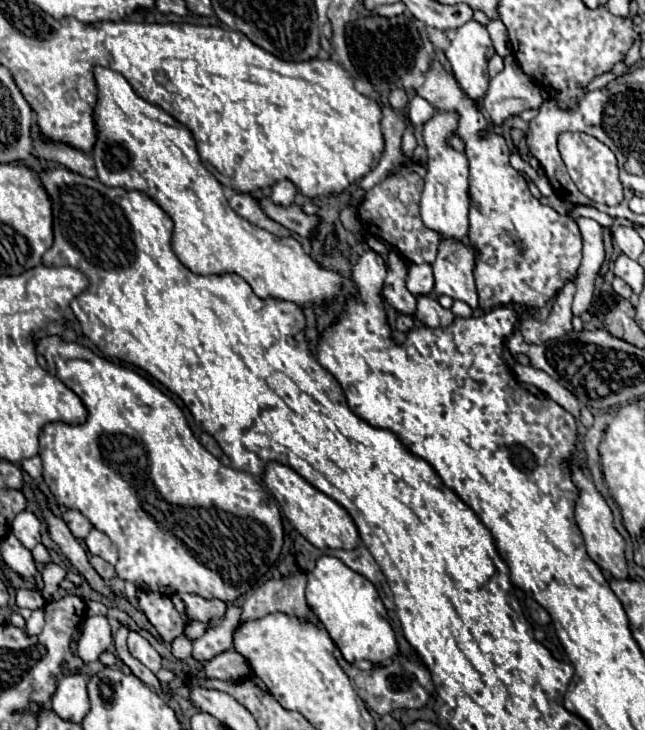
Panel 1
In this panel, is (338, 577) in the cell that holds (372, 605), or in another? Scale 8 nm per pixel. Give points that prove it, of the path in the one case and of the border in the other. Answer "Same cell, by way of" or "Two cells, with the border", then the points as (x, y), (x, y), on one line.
Same cell, by way of (353, 603)

